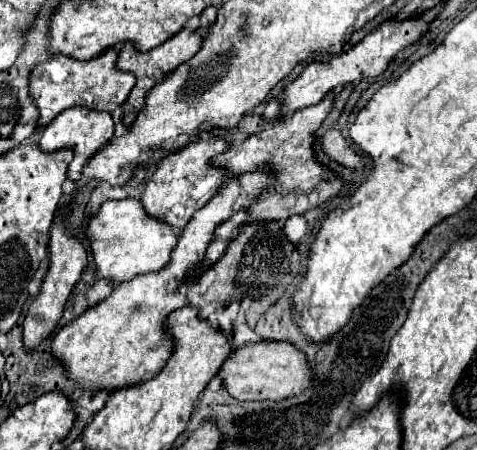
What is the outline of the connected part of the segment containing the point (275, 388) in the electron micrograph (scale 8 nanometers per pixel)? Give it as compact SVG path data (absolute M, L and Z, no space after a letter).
M261 341L251 347L237 349L221 365L219 375L223 377L227 391L239 401L281 401L311 387L311 363L303 351L287 341Z

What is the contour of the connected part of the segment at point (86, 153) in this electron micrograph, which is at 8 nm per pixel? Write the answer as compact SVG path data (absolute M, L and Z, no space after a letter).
M75 105L75 107L69 107L65 111L61 111L45 129L43 129L43 137L39 141L39 147L43 151L57 151L59 147L75 147L75 157L73 161L69 163L69 179L75 181L75 179L81 179L81 169L83 165L89 161L89 157L99 151L107 139L113 137L113 119L109 113L105 111L95 111L95 109L87 109L87 107L81 107L81 105Z

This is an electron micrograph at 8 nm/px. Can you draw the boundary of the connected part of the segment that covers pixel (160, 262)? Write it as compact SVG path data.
M129 197L123 201L105 201L93 221L89 219L87 235L93 239L91 251L95 257L97 277L109 277L119 283L133 279L141 273L163 269L167 261L171 261L171 251L179 241L179 235L169 223L147 215L145 207L141 207L139 197Z

